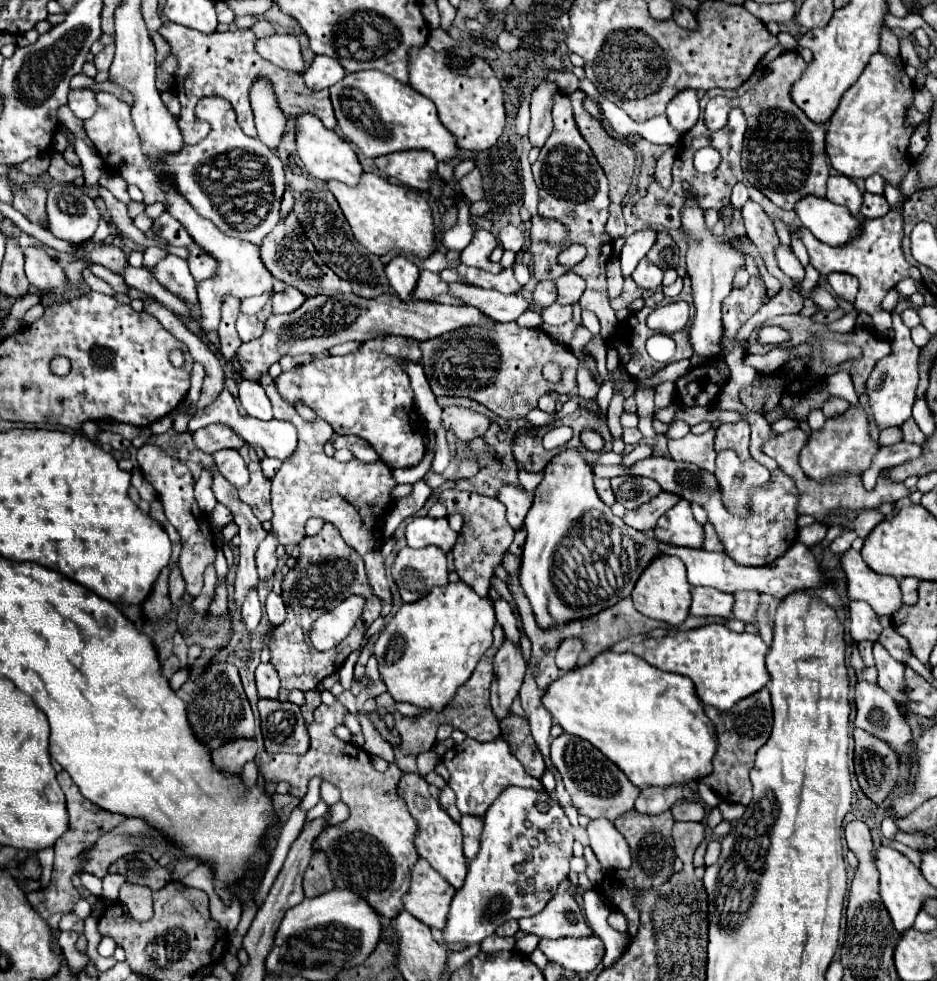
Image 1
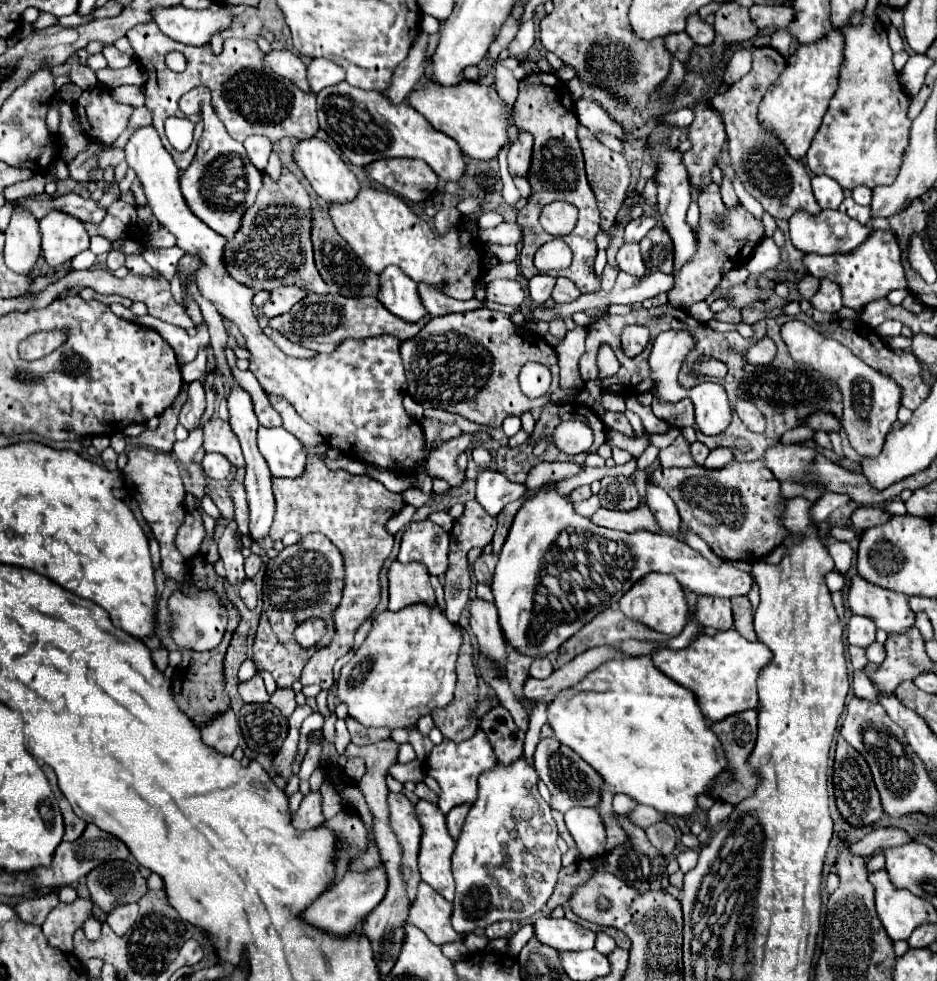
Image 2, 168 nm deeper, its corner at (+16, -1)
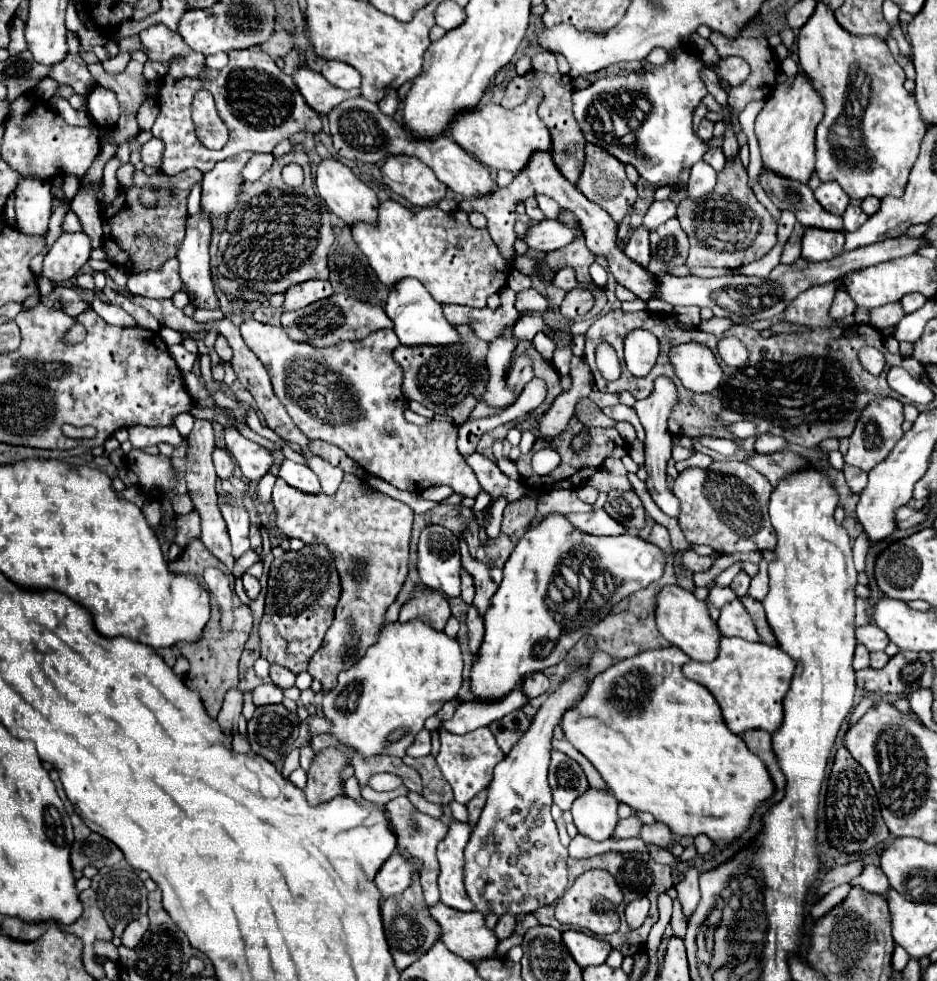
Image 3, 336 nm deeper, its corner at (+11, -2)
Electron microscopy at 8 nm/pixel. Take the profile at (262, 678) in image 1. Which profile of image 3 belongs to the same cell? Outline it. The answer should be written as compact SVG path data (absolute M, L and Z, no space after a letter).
M263 683L253 689L253 703L255 705L269 705L269 703L281 703L283 691L273 683Z

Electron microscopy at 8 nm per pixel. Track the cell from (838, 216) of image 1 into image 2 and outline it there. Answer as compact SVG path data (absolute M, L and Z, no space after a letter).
M822 210L818 216L810 216L810 214L794 214L790 218L790 238L792 238L792 244L804 252L804 254L820 254L820 256L826 256L826 254L840 254L840 252L850 252L854 250L856 246L860 246L870 234L874 232L872 224L866 226L866 224L860 224L852 218L848 218L846 214L840 214L838 210Z

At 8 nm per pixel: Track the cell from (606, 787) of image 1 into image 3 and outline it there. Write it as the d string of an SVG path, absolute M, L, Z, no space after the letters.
M557 749L551 751L549 785L553 791L553 803L557 803L561 811L569 811L573 801L589 789L587 777L579 763Z

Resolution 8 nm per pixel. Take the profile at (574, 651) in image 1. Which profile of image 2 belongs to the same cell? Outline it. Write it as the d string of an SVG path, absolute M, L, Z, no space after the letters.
M536 658L530 666L532 678L548 678L552 674L552 664L546 658Z

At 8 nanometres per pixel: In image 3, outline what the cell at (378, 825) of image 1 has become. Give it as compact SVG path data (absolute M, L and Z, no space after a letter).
M399 796L385 805L397 836L397 849L399 853L407 853L417 857L421 861L421 887L427 905L435 905L439 901L439 889L437 889L437 875L439 875L439 863L435 857L437 843L447 835L447 825L439 819L433 819L425 813L421 813L407 796Z

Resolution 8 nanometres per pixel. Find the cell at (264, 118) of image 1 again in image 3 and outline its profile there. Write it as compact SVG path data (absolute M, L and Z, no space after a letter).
M253 153L253 157L249 159L249 163L247 163L245 171L243 171L243 179L245 181L257 181L265 171L269 171L273 161L275 161L275 157L271 153L269 155Z

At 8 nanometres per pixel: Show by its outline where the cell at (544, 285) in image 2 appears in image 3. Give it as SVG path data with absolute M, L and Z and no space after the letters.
M565 267L565 269L557 271L551 283L553 283L555 287L563 289L563 291L569 291L569 289L573 289L573 287L577 287L577 285L579 285L579 283L575 281L575 273L573 273L573 269L569 269L569 267Z

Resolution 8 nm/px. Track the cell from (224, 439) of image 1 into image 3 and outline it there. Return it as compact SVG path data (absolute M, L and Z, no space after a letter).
M225 427L223 439L225 439L225 449L239 463L243 475L249 481L259 481L273 465L271 453L261 445L245 439L235 427Z

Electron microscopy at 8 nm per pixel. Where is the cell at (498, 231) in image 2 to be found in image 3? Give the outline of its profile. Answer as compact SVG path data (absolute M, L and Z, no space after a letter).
M543 219L543 221L527 227L523 241L535 251L553 251L553 249L561 249L567 243L571 243L573 237L575 237L573 227L567 227L559 221Z

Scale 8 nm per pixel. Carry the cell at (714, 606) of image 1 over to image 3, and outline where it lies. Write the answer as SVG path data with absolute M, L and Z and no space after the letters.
M733 599L731 603L721 607L721 615L717 619L717 627L721 635L725 637L743 637L749 641L761 641L749 613L741 605L739 599Z

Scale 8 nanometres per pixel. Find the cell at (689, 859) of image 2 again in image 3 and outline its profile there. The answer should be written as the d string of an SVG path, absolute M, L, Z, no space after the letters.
M689 867L687 873L685 873L685 877L683 877L683 881L675 885L675 889L679 893L679 901L683 905L683 913L687 917L695 911L695 907L699 905L699 899L701 899L697 877L699 877L699 871L695 867Z

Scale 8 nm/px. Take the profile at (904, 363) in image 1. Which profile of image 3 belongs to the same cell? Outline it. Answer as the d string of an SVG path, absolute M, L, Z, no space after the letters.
M875 397L869 401L869 407L861 411L861 417L855 423L855 431L849 437L849 451L845 453L845 463L855 465L863 471L871 471L879 461L887 457L893 445L901 439L903 429L903 405L893 397Z

